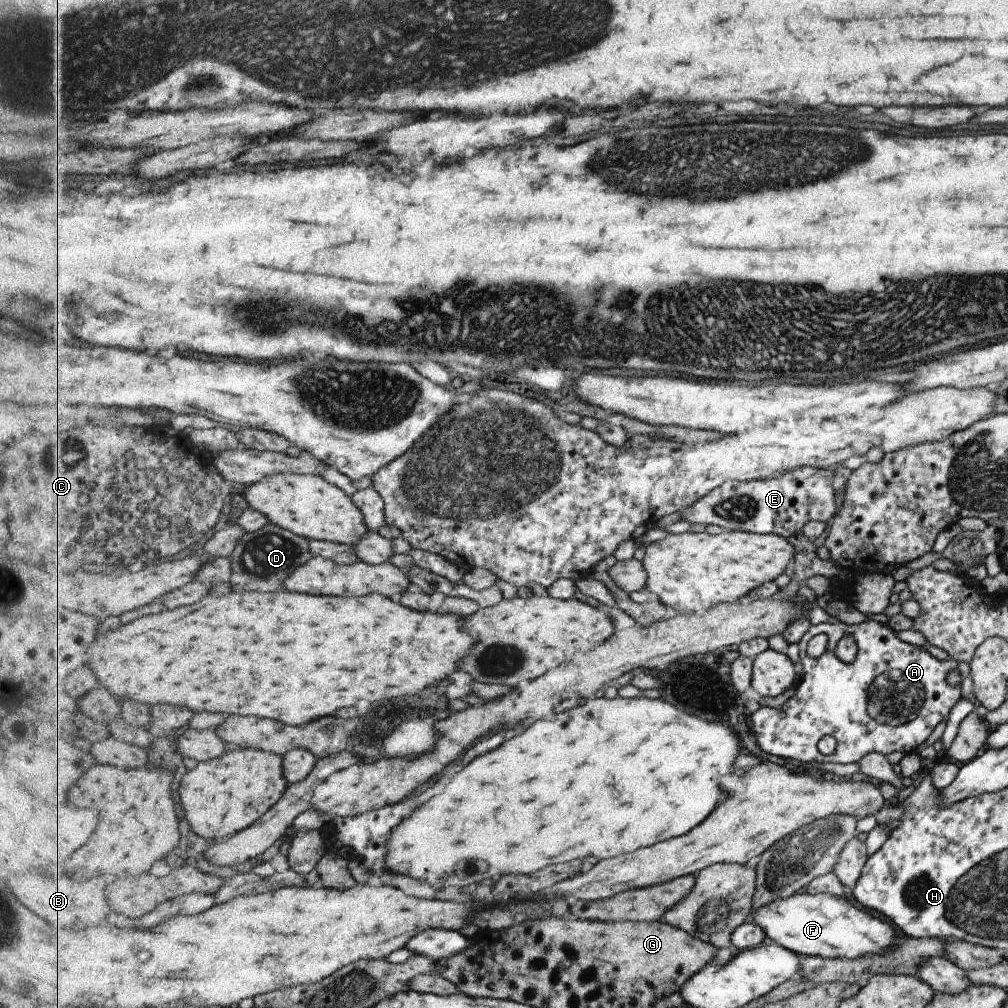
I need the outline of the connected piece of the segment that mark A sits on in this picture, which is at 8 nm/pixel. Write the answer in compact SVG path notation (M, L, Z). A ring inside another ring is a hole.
M873 619L854 625L840 621L836 624L819 623L808 631L798 645L804 675L798 681L795 695L782 707L761 707L751 716L754 734L766 752L809 763L854 764L872 752L884 755L891 752L908 754L926 742L934 728L948 718L954 704L961 699L960 685L950 686L946 680L948 674L958 668L957 661L950 659L942 648L932 644L918 647L902 641L886 625ZM822 632L828 636L828 647L821 656L812 657L808 654L808 644L816 638L816 634ZM845 634L852 634L858 647L852 664L846 664L836 656L836 644ZM824 736L835 738L837 746L833 754L822 755L818 750L818 742Z

